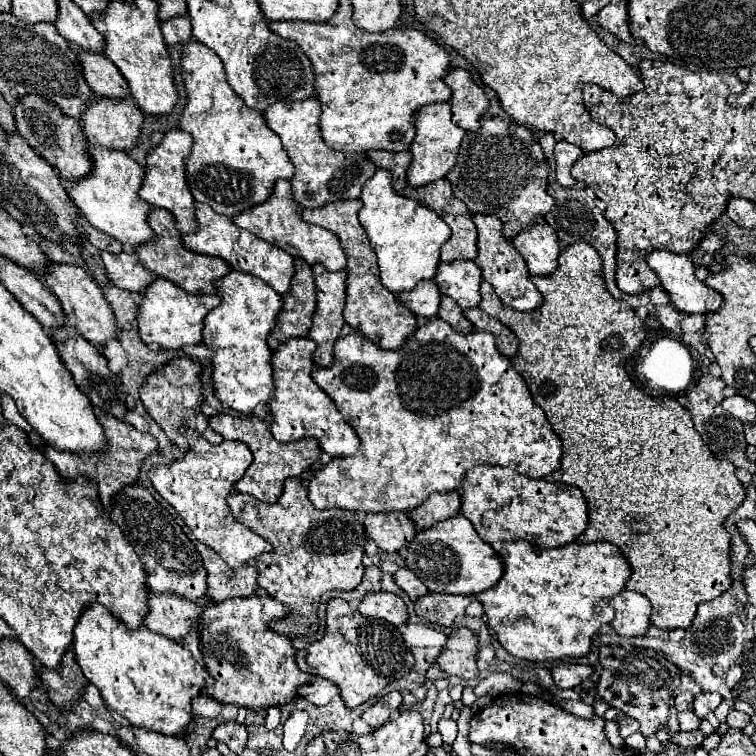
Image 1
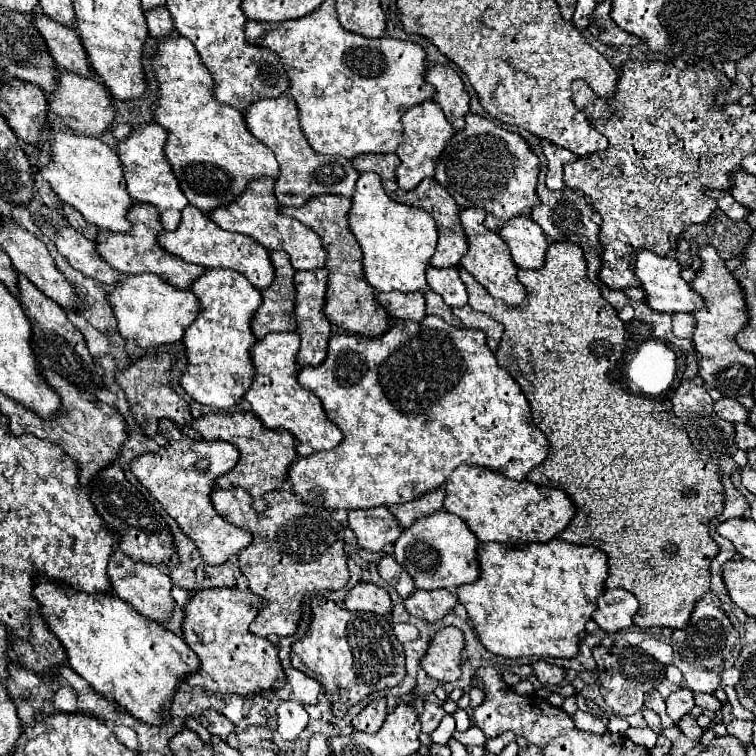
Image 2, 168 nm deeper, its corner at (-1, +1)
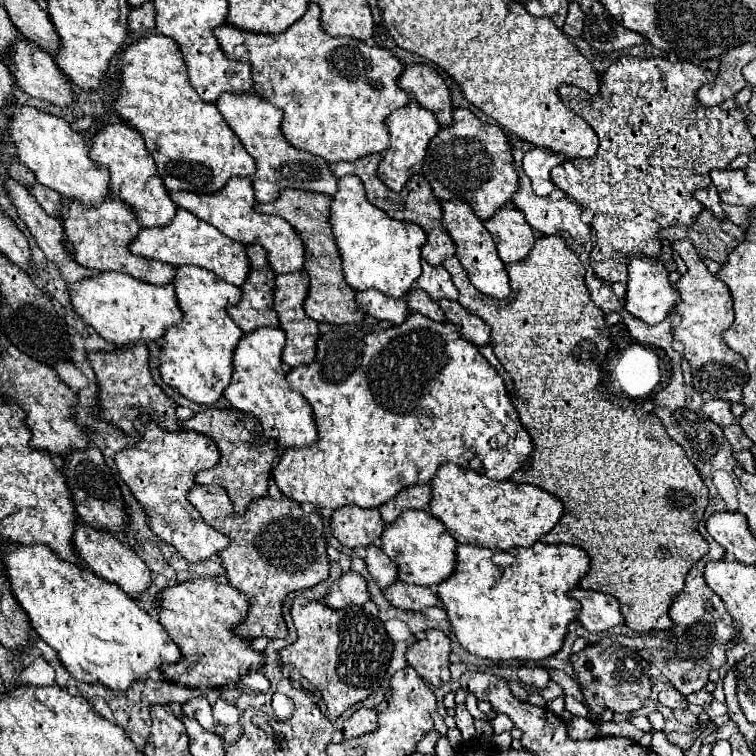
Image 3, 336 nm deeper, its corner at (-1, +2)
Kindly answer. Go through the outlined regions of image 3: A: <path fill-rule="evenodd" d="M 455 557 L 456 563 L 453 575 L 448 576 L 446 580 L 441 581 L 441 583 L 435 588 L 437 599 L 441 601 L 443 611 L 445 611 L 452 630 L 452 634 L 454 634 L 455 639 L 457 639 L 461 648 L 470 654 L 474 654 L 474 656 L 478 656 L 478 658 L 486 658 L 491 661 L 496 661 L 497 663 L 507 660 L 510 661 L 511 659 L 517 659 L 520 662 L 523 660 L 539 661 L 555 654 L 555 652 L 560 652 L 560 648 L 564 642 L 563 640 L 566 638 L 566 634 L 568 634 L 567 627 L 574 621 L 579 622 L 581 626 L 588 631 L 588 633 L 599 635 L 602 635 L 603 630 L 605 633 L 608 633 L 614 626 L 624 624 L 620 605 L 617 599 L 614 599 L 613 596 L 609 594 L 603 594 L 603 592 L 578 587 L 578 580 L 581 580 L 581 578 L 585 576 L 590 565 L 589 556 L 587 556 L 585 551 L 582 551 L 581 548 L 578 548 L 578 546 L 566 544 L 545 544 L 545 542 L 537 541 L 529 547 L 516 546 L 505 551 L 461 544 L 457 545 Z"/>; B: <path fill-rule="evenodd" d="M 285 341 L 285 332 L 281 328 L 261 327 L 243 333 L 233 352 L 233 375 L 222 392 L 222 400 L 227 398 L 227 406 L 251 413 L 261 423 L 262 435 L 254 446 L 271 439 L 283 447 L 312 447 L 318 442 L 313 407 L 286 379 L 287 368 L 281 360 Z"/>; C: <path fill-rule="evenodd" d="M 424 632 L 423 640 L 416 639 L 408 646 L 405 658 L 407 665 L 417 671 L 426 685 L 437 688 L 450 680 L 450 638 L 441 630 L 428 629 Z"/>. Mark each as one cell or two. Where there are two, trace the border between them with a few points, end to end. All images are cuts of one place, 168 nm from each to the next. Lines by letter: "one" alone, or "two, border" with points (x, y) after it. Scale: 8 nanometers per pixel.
A: two, border (577, 587), (568, 594), (579, 605), (575, 616), (576, 620)
B: one
C: one

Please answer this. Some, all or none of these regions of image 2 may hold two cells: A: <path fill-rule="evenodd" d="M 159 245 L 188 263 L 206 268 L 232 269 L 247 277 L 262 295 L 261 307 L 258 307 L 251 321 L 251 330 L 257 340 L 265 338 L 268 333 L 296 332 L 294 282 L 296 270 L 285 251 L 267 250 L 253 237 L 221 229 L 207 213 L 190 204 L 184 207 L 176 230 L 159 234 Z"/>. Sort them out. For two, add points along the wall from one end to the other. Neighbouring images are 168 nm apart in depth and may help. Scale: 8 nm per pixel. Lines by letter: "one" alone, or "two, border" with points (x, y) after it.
A: two, border (270, 250), (269, 255), (274, 268), (274, 276), (270, 285), (261, 291)

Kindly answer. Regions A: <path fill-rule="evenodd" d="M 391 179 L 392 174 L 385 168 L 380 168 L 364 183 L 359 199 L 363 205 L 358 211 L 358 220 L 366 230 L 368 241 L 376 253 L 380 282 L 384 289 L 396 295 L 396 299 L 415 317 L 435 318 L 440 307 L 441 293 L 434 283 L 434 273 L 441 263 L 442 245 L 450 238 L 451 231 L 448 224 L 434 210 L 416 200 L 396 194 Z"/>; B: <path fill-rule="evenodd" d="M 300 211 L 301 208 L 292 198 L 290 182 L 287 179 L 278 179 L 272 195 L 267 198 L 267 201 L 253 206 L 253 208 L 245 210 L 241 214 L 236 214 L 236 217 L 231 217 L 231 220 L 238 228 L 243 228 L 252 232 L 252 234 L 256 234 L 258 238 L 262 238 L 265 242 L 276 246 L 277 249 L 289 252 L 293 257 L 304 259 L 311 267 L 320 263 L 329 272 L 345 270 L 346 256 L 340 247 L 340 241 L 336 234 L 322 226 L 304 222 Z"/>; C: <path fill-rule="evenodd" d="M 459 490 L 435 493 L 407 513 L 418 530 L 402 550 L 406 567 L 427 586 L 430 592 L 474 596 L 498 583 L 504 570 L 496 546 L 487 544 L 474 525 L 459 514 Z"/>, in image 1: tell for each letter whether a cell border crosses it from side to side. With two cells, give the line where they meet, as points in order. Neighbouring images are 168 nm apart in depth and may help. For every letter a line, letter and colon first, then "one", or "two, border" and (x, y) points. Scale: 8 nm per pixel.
A: two, border (433, 279), (419, 281), (410, 289), (400, 291), (396, 295)
B: one
C: two, border (458, 513), (442, 519), (429, 527), (418, 530)

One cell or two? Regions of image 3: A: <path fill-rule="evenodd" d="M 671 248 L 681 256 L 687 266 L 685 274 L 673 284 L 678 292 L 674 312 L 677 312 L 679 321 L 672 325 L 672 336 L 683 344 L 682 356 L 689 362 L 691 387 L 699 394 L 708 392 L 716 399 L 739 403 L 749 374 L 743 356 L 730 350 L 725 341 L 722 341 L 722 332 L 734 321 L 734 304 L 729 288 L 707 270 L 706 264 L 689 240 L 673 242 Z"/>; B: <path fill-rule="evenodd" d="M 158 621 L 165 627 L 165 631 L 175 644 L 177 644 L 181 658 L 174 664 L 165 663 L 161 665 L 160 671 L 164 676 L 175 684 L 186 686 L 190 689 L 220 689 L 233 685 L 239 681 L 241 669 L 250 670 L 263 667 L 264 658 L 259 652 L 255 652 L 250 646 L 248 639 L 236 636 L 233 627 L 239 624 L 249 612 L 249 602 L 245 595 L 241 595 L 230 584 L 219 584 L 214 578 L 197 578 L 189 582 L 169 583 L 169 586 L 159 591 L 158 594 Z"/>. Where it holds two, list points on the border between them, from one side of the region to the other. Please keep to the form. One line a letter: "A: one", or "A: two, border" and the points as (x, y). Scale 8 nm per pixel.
A: one
B: one

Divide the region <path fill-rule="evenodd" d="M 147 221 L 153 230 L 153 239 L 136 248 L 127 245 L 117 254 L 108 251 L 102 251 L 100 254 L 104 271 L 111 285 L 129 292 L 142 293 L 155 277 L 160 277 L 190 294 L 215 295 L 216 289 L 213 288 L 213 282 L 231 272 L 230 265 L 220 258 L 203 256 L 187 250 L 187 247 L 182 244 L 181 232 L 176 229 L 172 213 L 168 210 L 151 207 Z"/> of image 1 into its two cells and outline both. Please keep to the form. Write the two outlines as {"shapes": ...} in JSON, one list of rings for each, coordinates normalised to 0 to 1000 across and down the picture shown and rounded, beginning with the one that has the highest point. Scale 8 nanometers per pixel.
{"shapes":[[[[200,274],[194,292],[204,313],[179,328],[180,340],[190,356],[197,357],[205,366],[218,368],[251,389],[284,390],[282,373],[306,360],[304,351],[291,341],[269,339],[247,331],[241,323],[239,307],[233,303],[228,282],[222,278]]],[[[168,324],[155,336],[135,332],[132,339],[147,377],[171,386],[188,388],[193,378],[205,370],[205,364],[185,349],[177,327]]]]}

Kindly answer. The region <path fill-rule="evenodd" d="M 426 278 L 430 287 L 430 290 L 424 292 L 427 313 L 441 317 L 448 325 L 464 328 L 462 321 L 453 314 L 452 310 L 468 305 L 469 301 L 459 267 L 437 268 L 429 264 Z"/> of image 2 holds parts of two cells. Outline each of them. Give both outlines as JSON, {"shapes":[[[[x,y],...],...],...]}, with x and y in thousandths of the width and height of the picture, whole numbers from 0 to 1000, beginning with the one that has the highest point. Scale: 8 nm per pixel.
{"shapes":[[[[570,349],[563,356],[565,374],[598,407],[619,403],[620,390],[608,366],[607,353],[578,354]]],[[[565,384],[561,386],[563,410],[567,417],[574,417],[577,419],[583,419],[589,427],[604,434],[614,434],[611,425],[599,415],[598,406],[589,402],[586,393],[581,388],[573,384]]]]}

